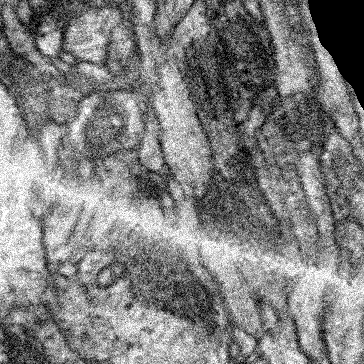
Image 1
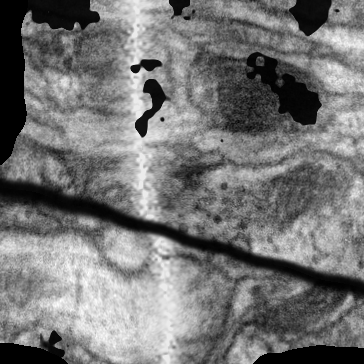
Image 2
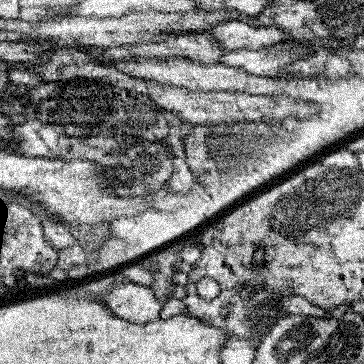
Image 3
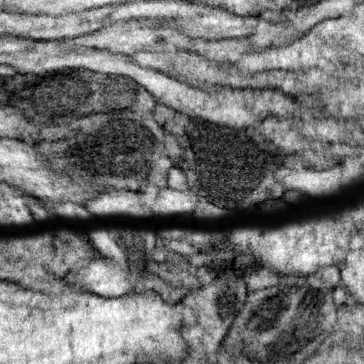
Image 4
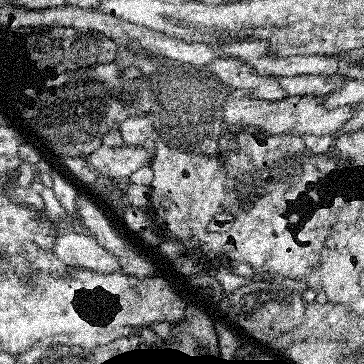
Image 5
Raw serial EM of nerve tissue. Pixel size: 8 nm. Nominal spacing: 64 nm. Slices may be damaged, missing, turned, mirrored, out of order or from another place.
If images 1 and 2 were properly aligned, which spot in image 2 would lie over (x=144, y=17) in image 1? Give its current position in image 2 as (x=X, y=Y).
(x=34, y=132)

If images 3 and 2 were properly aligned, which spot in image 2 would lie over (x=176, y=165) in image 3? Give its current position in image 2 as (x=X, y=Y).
(x=176, y=94)

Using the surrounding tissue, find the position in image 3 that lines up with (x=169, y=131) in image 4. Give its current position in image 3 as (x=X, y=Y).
(x=190, y=146)

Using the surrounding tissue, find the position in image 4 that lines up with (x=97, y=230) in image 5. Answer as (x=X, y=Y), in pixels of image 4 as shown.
(x=107, y=252)

